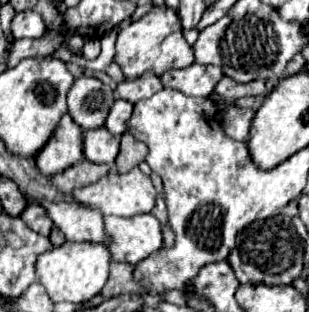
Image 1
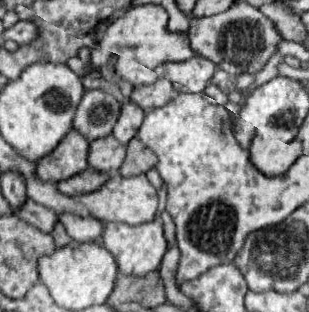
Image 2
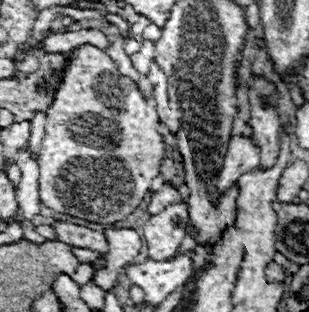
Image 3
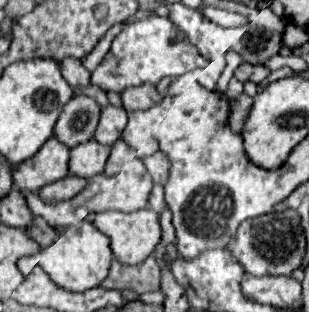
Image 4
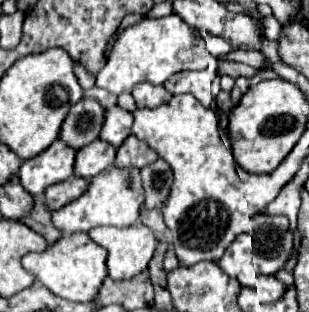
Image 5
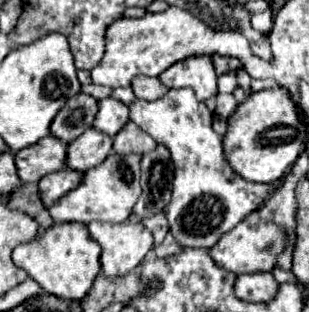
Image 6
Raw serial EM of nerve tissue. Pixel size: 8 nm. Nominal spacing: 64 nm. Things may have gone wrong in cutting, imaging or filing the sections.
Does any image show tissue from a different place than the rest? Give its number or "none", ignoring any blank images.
3

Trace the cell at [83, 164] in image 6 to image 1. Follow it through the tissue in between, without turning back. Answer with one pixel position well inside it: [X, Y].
[101, 147]

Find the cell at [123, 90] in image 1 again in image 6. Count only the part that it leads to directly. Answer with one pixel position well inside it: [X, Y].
[146, 88]

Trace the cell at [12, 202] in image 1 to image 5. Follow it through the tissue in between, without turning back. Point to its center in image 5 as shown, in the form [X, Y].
[5, 165]

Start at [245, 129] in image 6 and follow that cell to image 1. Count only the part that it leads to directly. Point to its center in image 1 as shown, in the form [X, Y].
[295, 115]

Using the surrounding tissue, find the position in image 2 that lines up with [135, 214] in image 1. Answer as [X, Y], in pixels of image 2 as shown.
[139, 220]

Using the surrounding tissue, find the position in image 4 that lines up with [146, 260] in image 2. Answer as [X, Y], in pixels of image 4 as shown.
[143, 247]

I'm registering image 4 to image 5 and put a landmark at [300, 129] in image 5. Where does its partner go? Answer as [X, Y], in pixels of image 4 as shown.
[308, 128]

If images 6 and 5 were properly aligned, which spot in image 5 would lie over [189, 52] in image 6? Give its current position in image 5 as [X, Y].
[193, 60]

